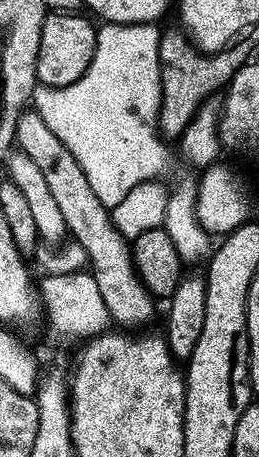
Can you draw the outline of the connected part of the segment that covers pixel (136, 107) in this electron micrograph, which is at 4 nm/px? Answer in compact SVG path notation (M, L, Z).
M104 24L96 31L96 47L94 48L94 60L90 60L90 68L86 68L86 72L78 80L74 80L74 84L69 86L41 86L37 85L35 92L32 94L31 105L42 116L42 120L46 120L46 124L50 124L50 132L54 132L54 136L58 136L58 140L62 140L62 144L66 144L66 148L70 148L70 152L74 152L74 160L78 160L78 164L82 164L82 172L86 172L86 180L90 180L90 188L94 188L94 196L98 196L98 200L102 200L102 204L109 208L116 206L118 200L122 200L122 196L126 196L128 192L138 184L150 182L161 177L160 173L168 166L168 150L165 139L158 133L156 125L156 117L160 111L160 61L158 60L158 44L162 33L161 27L156 24Z

